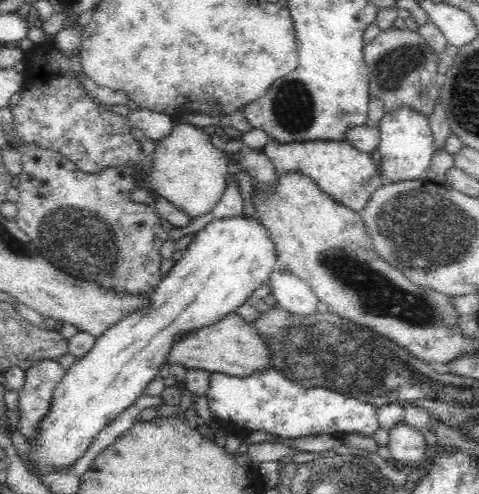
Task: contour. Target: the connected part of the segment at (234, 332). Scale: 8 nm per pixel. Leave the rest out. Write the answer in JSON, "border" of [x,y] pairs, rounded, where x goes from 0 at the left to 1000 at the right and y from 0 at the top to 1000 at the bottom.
{"border":[[[484,632],[451,648],[451,656],[378,682],[351,715],[347,739],[367,735],[386,747],[418,747],[441,757],[455,753],[480,761],[526,761],[526,755],[547,753],[551,745],[572,747],[564,713],[551,684],[524,656],[514,654],[493,632]]]}

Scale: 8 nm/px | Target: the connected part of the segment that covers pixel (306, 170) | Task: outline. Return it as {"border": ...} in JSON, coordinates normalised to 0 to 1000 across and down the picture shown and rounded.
{"border":[[[568,281],[553,291],[547,308],[570,328],[580,352],[622,348],[645,356],[672,389],[743,431],[768,413],[777,391],[797,377],[797,360],[775,314],[747,308],[722,285],[651,283],[589,291]]]}

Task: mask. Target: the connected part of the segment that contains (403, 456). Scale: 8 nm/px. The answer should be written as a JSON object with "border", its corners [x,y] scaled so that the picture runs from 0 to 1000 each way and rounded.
{"border":[[[843,850],[812,870],[808,905],[827,935],[856,947],[877,947],[889,925],[883,874],[854,864]]]}

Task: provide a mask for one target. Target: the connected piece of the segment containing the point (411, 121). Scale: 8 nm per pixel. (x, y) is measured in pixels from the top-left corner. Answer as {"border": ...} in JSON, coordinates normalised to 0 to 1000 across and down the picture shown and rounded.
{"border":[[[831,217],[802,231],[789,257],[795,275],[789,296],[789,308],[797,320],[793,326],[795,352],[810,356],[820,370],[885,362],[885,348],[898,336],[898,324],[908,308],[896,237],[860,221],[860,217]]]}

